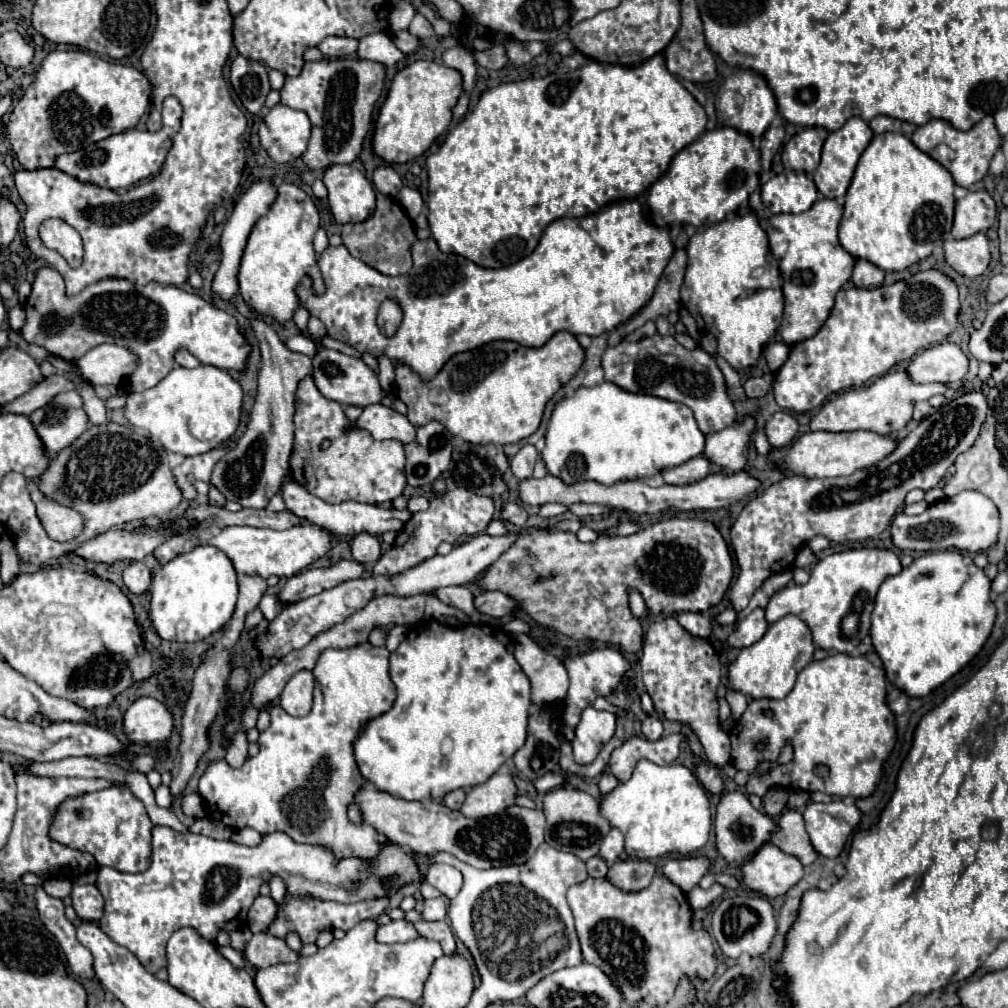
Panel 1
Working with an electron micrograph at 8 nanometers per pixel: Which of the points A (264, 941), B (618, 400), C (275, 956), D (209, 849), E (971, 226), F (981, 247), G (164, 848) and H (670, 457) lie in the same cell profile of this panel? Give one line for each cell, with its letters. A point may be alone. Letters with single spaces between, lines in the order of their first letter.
A C
B H
D G
E
F

